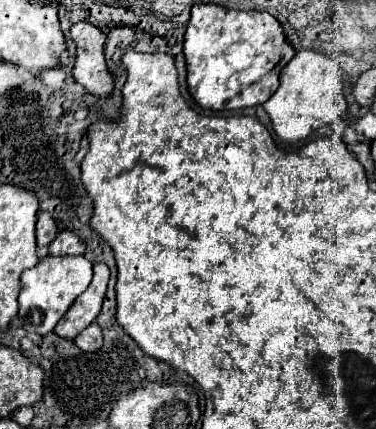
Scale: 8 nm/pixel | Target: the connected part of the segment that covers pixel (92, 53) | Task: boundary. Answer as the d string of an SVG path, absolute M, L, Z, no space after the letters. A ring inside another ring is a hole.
M90 23L72 25L72 39L76 41L78 55L74 65L74 79L88 93L108 97L114 91L114 79L104 61L104 33Z

